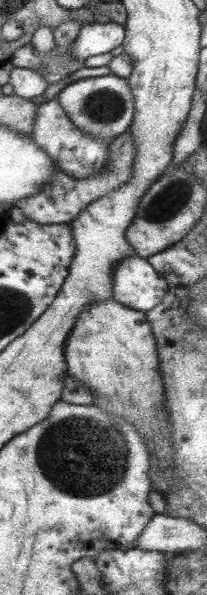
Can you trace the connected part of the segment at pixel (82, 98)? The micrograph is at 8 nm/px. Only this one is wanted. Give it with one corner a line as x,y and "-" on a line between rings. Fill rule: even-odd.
116,75
75,80
59,91
56,99
68,119
85,134
101,142
110,142
130,127
134,115
134,98
126,79

